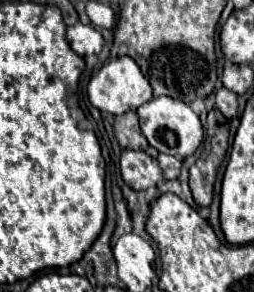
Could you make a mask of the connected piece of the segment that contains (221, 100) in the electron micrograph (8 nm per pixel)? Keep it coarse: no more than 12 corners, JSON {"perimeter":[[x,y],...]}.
{"perimeter":[[226,87],[216,91],[216,107],[226,119],[238,111],[238,95]]}

